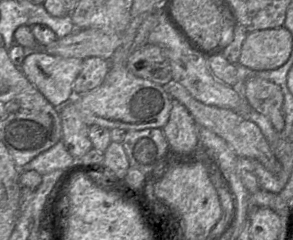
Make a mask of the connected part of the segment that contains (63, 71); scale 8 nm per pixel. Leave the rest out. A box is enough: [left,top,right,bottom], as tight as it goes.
[19,50,82,108]

